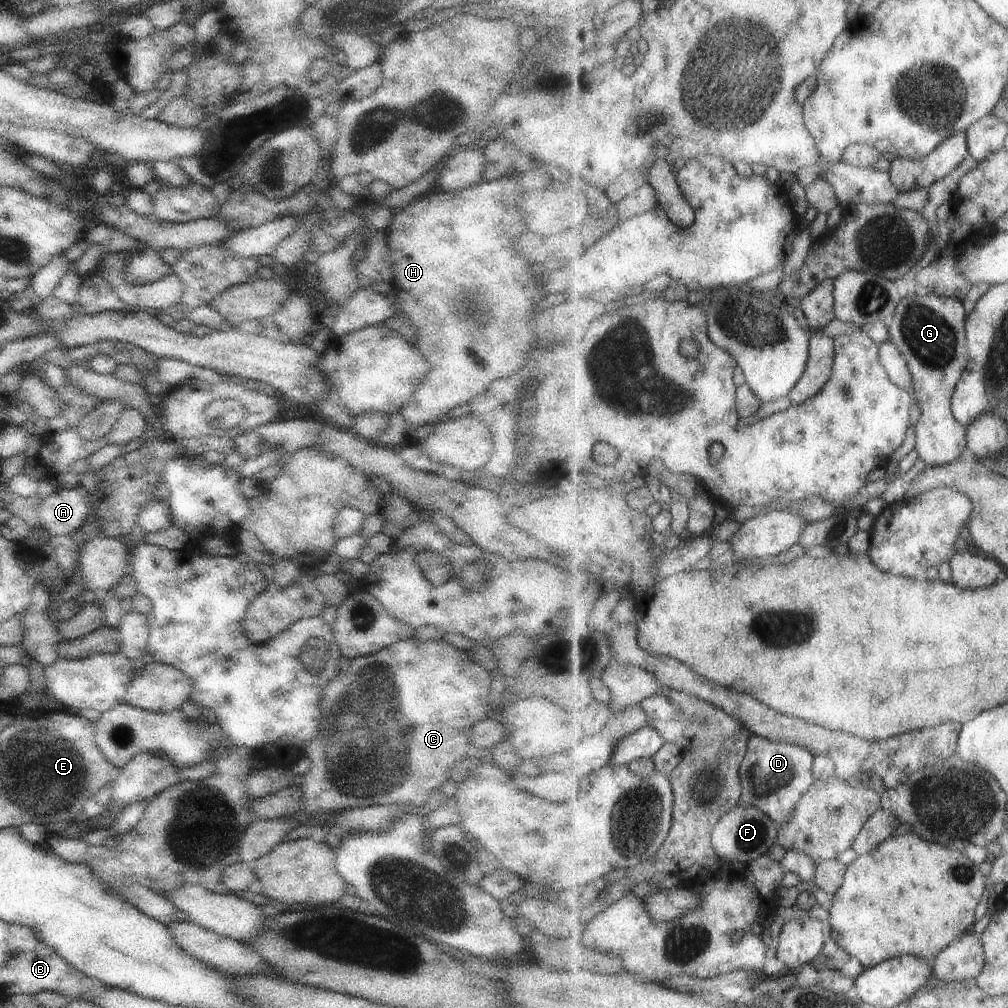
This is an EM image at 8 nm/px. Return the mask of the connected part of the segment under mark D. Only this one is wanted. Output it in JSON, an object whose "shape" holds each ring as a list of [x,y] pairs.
{"shape":[[[753,735],[748,740],[748,752],[741,766],[741,805],[757,806],[779,826],[791,824],[795,808],[815,783],[815,756],[805,746]]]}

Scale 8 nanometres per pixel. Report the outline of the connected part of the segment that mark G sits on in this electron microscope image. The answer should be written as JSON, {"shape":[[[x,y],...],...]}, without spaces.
{"shape":[[[934,293],[925,296],[907,294],[899,302],[895,315],[888,323],[888,339],[903,354],[913,378],[911,388],[920,408],[920,417],[914,426],[915,448],[928,467],[943,466],[957,461],[968,449],[968,427],[961,424],[952,412],[952,397],[969,362],[965,318],[968,318],[965,306],[958,298],[937,296]]]}

